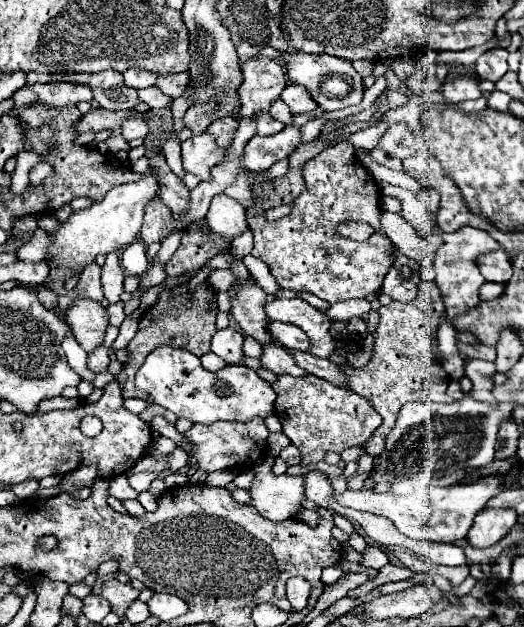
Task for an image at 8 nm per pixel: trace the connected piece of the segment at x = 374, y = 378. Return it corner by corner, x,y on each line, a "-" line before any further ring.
420,282
418,284
418,296
412,302
392,302
388,306
380,306
380,322
378,330
374,334
374,346
372,346
372,358
364,368
347,367
342,370
346,372
346,380
354,392
368,398
374,410
382,416
382,424
376,428
372,438
366,442
366,450
370,456
378,456
384,446
386,434
394,428
396,416
400,408
409,402
430,402
431,404
450,404
452,400
447,395
447,390
441,392
441,386
429,386
428,392
420,392
432,376
438,376
438,368
430,368
432,364
420,364
422,354
430,354
428,336
432,336
438,330
440,318
444,314
440,290
436,282

